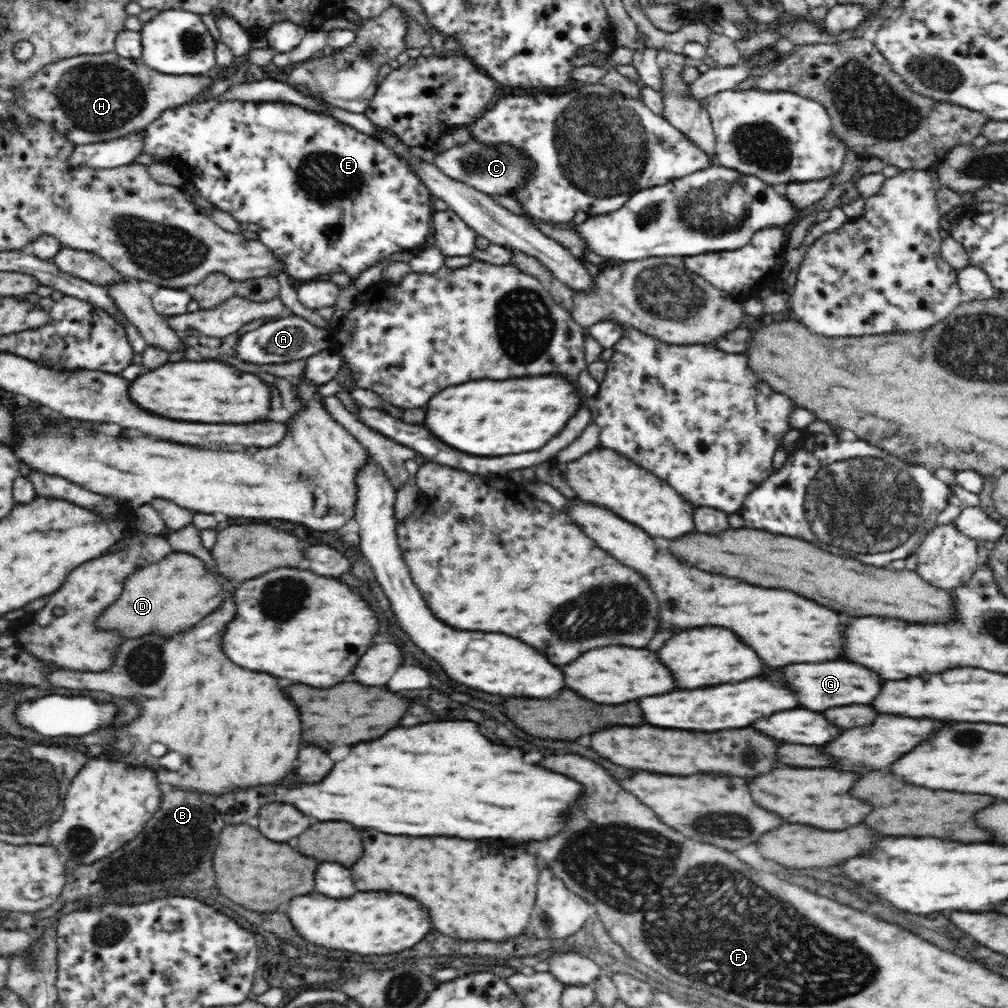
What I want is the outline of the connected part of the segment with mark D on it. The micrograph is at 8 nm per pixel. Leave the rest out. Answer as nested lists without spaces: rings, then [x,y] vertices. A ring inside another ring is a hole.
[[[173,551],[149,564],[126,578],[120,598],[94,622],[98,628],[118,632],[124,638],[138,638],[144,634],[174,636],[186,628],[192,628],[196,622],[216,610],[226,594],[232,594],[224,592],[220,580],[204,568],[201,560],[189,553]]]

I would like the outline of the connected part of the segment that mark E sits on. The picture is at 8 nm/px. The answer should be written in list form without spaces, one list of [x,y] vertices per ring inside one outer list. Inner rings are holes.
[[[208,98],[204,102],[181,103],[177,107],[168,107],[161,111],[159,115],[148,126],[142,128],[144,134],[144,154],[154,156],[158,163],[170,164],[183,176],[186,186],[191,190],[198,191],[200,197],[217,206],[220,210],[231,214],[234,220],[240,224],[243,230],[250,230],[260,234],[258,242],[267,248],[284,263],[284,271],[291,277],[302,281],[318,279],[325,274],[346,272],[350,278],[357,279],[360,274],[375,266],[377,263],[394,254],[394,252],[408,252],[418,244],[422,244],[428,238],[428,228],[432,228],[433,203],[430,202],[430,190],[422,177],[418,174],[418,169],[413,164],[403,159],[403,156],[395,154],[395,150],[385,146],[379,139],[370,137],[354,128],[344,124],[328,114],[318,114],[310,112],[302,106],[283,102],[268,101],[238,101],[236,99]]]

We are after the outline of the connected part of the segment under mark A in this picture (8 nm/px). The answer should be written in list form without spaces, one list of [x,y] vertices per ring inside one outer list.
[[[299,315],[267,321],[255,330],[240,334],[236,342],[236,354],[239,360],[252,364],[282,364],[290,360],[307,359],[324,350],[333,348],[329,340],[331,331],[316,327]]]

